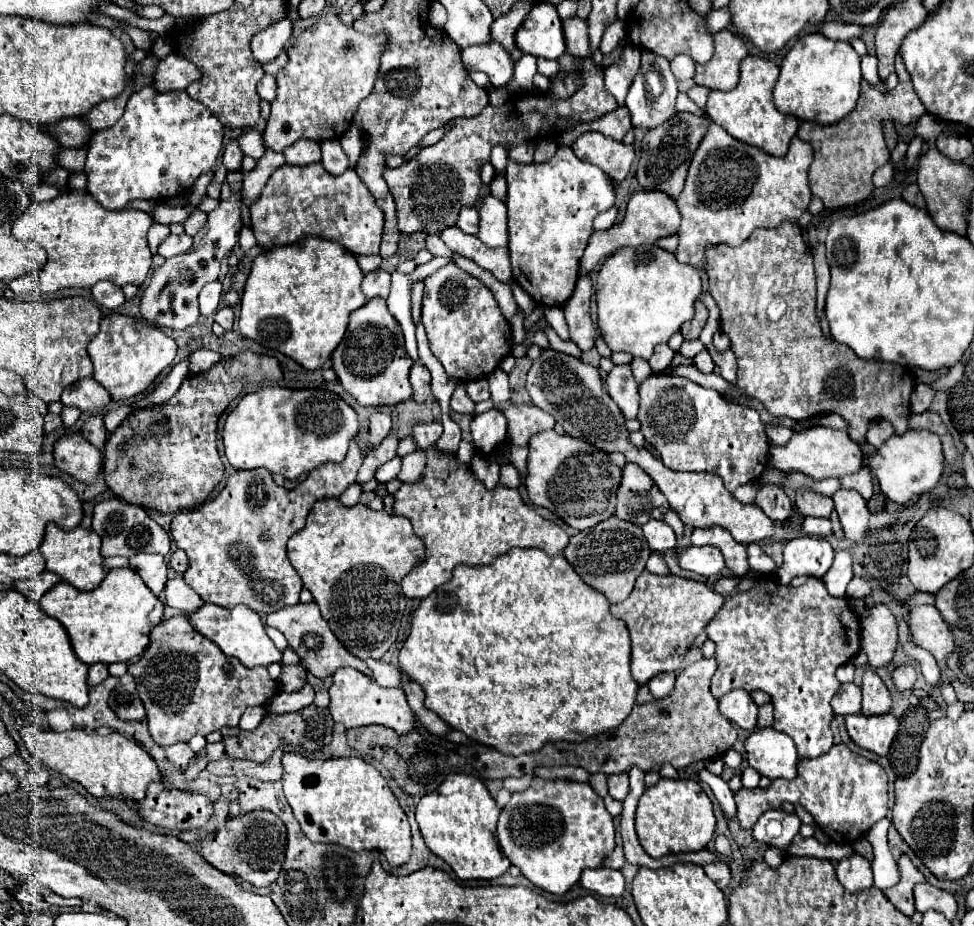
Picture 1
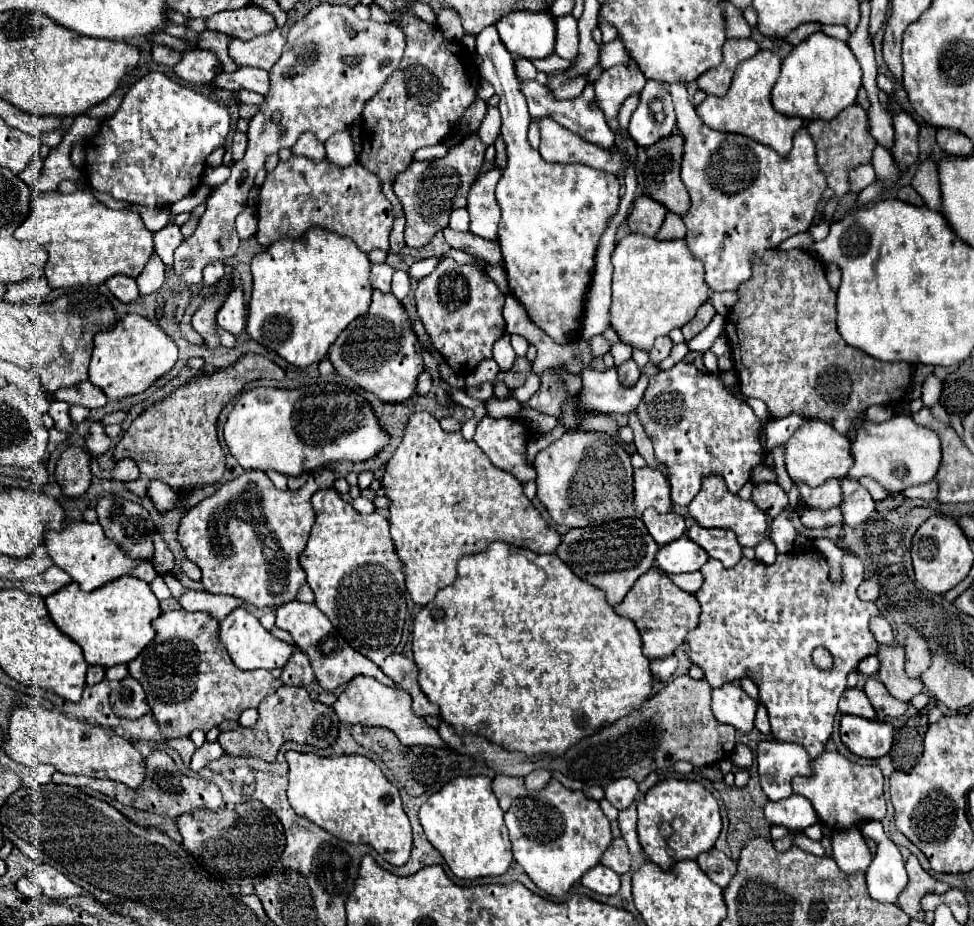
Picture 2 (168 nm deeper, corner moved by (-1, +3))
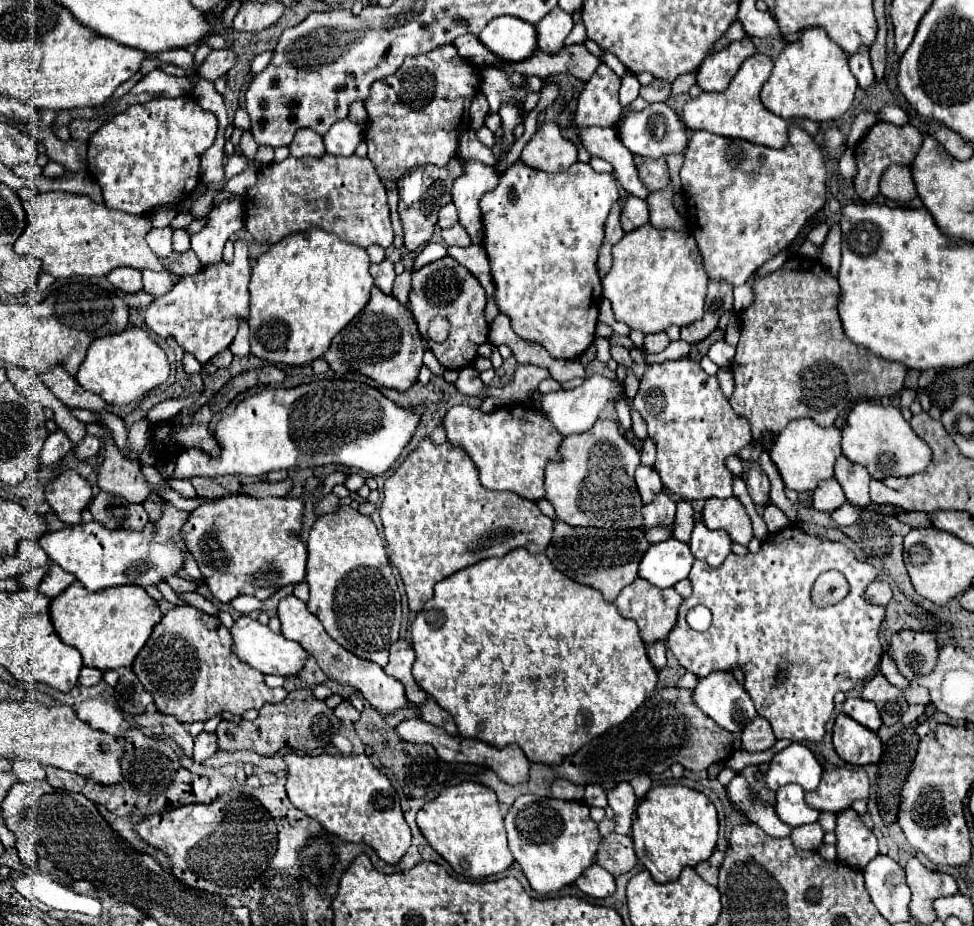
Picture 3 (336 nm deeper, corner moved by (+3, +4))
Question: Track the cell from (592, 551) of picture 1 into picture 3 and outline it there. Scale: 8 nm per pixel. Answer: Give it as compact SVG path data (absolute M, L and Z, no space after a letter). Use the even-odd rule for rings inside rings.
M558 521L546 555L566 577L598 589L606 601L614 601L618 593L638 577L640 555L644 555L648 547L650 543L646 541L644 529L582 529Z

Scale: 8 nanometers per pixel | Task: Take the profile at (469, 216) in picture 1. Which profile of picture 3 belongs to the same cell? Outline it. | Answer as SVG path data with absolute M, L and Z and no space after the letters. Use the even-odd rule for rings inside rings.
M448 203L446 207L440 209L440 213L438 213L438 225L440 225L440 229L452 227L456 221L458 221L458 213L456 213L454 203Z

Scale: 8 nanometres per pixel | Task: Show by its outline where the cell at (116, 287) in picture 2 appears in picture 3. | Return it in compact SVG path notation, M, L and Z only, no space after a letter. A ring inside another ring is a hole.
M120 267L108 273L108 281L124 293L138 293L142 289L142 277L138 269Z

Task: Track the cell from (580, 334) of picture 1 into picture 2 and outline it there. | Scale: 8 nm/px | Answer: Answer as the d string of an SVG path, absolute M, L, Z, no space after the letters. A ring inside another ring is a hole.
M594 336L594 338L590 340L590 344L592 344L594 356L604 356L604 354L610 352L610 348L612 348L612 344L610 344L604 336Z

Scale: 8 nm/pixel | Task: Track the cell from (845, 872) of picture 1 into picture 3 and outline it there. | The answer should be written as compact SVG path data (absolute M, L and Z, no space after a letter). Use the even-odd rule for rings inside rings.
M854 809L838 813L834 833L840 863L854 869L864 869L878 855L878 843L874 833L864 827Z

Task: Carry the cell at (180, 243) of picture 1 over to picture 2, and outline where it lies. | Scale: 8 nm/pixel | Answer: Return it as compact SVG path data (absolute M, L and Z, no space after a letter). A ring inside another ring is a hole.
M168 224L166 228L154 232L154 250L166 266L174 264L174 250L182 244L182 234L176 224Z

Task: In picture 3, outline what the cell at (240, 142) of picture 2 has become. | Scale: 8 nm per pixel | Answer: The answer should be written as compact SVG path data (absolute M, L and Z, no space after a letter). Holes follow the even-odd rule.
M244 131L244 133L242 133L240 149L242 149L242 155L244 155L244 157L248 157L250 161L254 159L254 155L256 155L256 151L258 151L258 145L256 145L256 141L254 141L254 137L252 137L250 131Z

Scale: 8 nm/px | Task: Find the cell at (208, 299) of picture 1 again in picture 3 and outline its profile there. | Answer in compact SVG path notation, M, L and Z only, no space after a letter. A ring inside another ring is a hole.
M240 199L218 205L210 213L208 225L192 235L192 251L198 255L200 263L216 265L222 261L222 251L226 239L244 227L244 207Z

